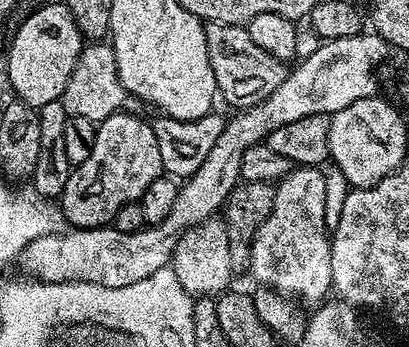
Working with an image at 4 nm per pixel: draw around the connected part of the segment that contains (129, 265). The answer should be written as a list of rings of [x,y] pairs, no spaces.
[[[363,31],[347,39],[321,41],[318,46],[314,53],[305,58],[302,56],[286,72],[283,83],[279,83],[271,95],[264,97],[258,105],[234,112],[237,114],[226,120],[223,135],[219,135],[215,147],[211,147],[207,159],[203,159],[203,167],[180,186],[175,207],[171,207],[167,219],[134,233],[124,233],[112,227],[70,228],[60,233],[48,233],[32,241],[20,254],[19,261],[29,272],[26,274],[38,281],[82,281],[99,287],[131,287],[131,283],[156,278],[172,262],[179,238],[192,225],[203,223],[224,206],[233,188],[241,181],[243,155],[247,155],[251,147],[262,144],[269,133],[275,127],[283,127],[283,123],[295,123],[295,119],[307,119],[307,115],[332,115],[378,92],[377,68],[391,53],[391,46],[376,31]]]

